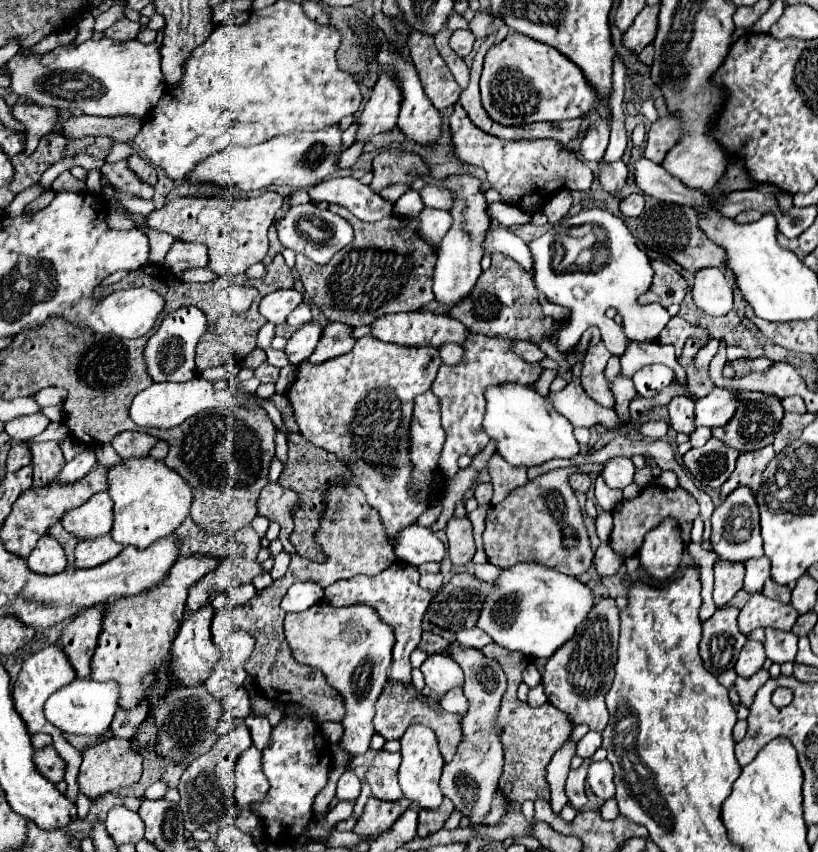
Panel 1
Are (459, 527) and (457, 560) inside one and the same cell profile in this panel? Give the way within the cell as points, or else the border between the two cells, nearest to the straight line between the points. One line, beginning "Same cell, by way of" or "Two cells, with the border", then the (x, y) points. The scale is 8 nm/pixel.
Same cell, by way of (455, 544)

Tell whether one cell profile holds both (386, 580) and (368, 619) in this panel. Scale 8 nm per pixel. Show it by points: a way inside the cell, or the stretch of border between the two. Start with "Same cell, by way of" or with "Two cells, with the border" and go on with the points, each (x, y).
Two cells, with the border (323, 601), (337, 607), (365, 604), (375, 609), (378, 616), (381, 616), (381, 619), (393, 628), (395, 636), (390, 670)

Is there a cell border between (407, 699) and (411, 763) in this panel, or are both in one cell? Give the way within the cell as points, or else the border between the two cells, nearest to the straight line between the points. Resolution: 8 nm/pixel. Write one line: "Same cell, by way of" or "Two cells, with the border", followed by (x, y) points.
Two cells, with the border (399, 739), (404, 735), (406, 728), (410, 727), (410, 724), (418, 723), (432, 728), (439, 740), (440, 752), (444, 757), (445, 763)

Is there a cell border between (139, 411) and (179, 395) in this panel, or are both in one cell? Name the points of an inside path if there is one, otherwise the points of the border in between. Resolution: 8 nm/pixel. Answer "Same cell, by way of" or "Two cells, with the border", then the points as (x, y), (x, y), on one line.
Same cell, by way of (159, 404)

